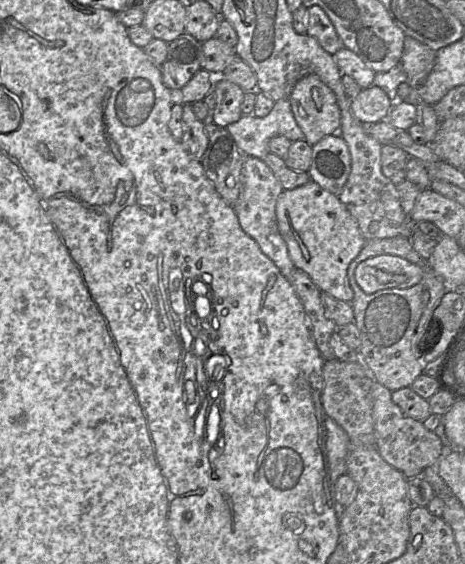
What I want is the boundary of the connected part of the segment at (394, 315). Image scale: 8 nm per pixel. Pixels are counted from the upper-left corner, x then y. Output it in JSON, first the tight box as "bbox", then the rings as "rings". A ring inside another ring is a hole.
{"bbox":[347,236,447,391],"rings":[[[408,236],[366,240],[358,256],[349,264],[347,278],[354,293],[350,303],[360,332],[358,354],[362,364],[377,382],[390,391],[410,387],[428,363],[424,360],[424,352],[419,349],[419,343],[431,325],[435,308],[447,291],[445,283],[427,268],[426,260],[414,250]],[[383,254],[400,256],[418,266],[425,266],[421,281],[409,288],[389,288],[366,294],[355,280],[355,269],[363,260]]]}

